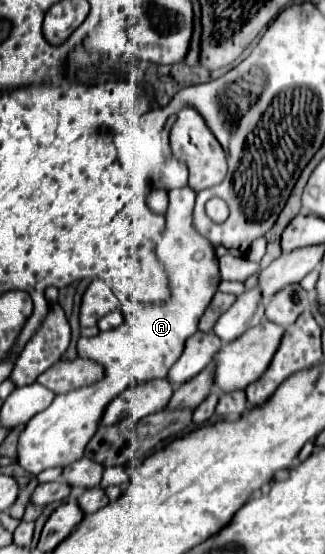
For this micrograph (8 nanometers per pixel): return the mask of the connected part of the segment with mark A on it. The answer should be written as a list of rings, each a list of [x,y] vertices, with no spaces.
[[[180,188],[170,190],[168,196],[170,206],[164,216],[166,226],[154,252],[166,270],[170,298],[162,304],[126,304],[128,308],[124,308],[124,324],[120,328],[78,340],[78,356],[100,364],[104,368],[104,376],[90,386],[58,394],[46,410],[26,424],[18,442],[18,462],[24,470],[40,474],[46,468],[64,468],[80,460],[86,444],[98,430],[98,422],[106,406],[134,384],[166,378],[172,364],[180,358],[186,338],[198,330],[198,320],[220,284],[218,258],[212,244],[198,234],[192,224],[196,192],[192,188]]]

